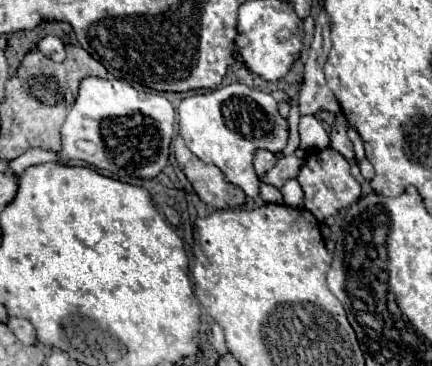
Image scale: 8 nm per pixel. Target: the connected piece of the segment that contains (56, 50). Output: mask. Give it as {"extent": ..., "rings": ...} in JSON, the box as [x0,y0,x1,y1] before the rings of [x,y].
{"extent":[38,36,66,62],"rings":[[[46,36],[40,44],[38,44],[38,50],[44,52],[46,56],[50,56],[54,62],[64,62],[66,58],[66,46],[60,38],[56,36]]]}

